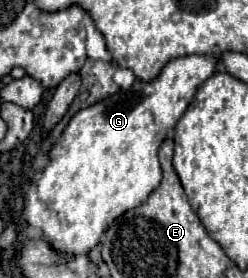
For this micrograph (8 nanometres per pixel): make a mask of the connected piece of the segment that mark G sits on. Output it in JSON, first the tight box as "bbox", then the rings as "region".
{"bbox":[24,56,220,254],"region":[[[180,56],[168,62],[158,78],[150,82],[134,82],[132,88],[120,90],[118,94],[76,112],[68,122],[62,140],[50,150],[48,166],[24,186],[24,194],[28,198],[24,214],[28,224],[40,228],[56,250],[68,254],[84,254],[92,250],[112,220],[116,220],[128,208],[144,204],[148,196],[158,188],[162,180],[158,148],[166,140],[168,126],[174,126],[180,120],[198,86],[218,72],[218,64],[220,60],[214,56]]]}

